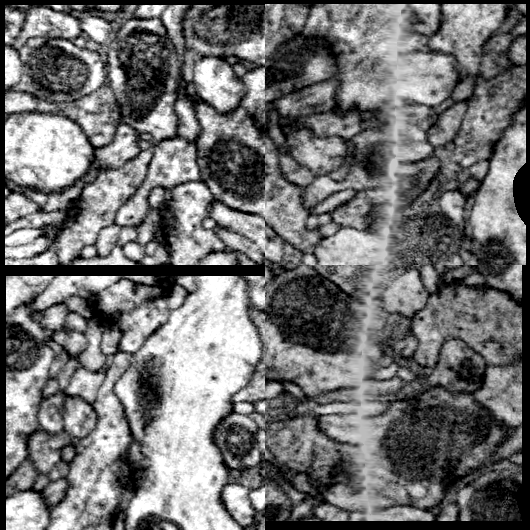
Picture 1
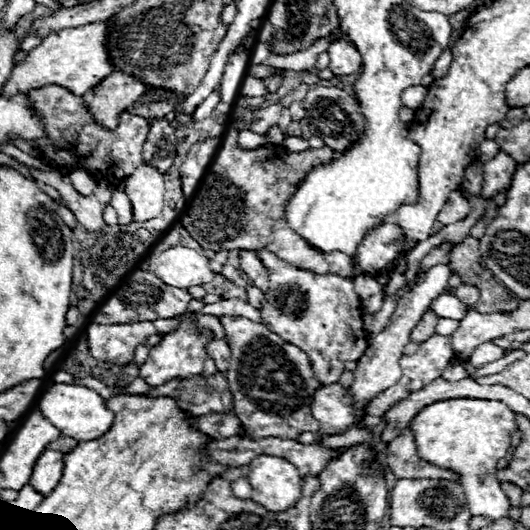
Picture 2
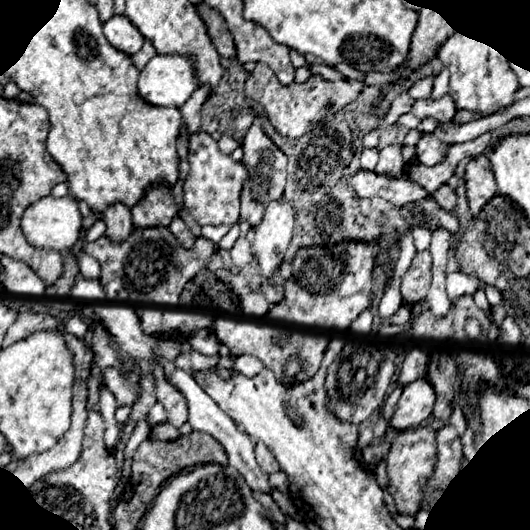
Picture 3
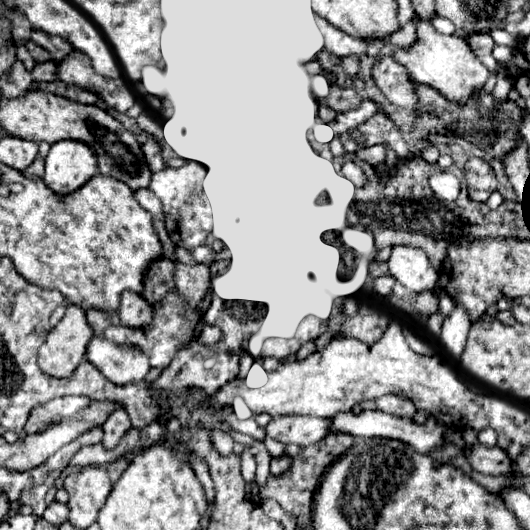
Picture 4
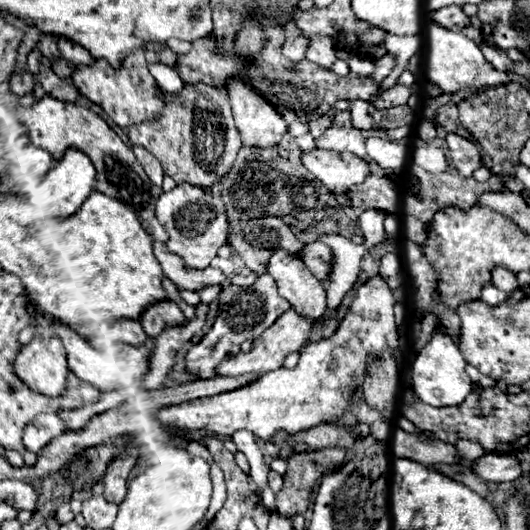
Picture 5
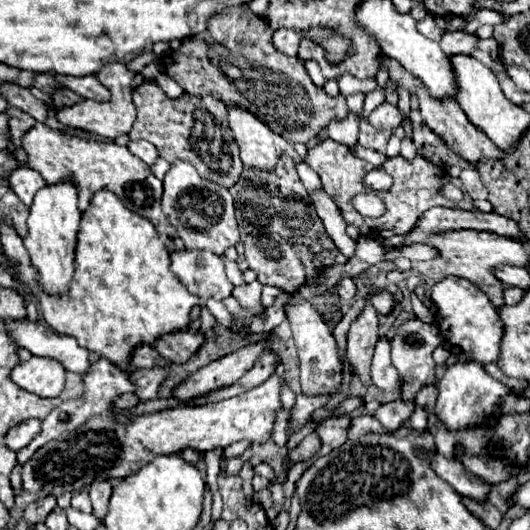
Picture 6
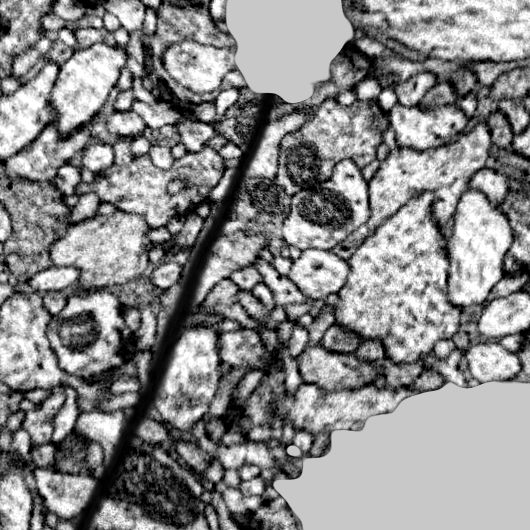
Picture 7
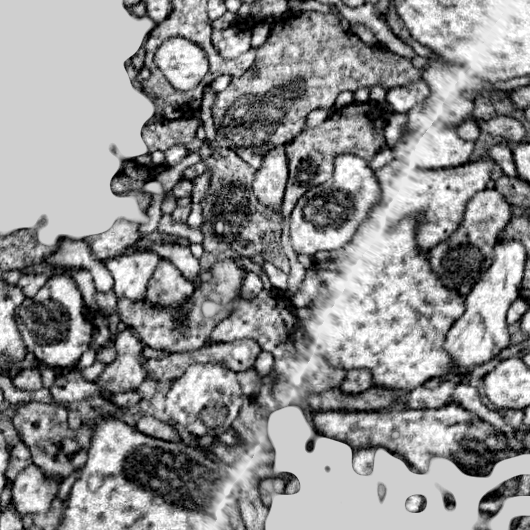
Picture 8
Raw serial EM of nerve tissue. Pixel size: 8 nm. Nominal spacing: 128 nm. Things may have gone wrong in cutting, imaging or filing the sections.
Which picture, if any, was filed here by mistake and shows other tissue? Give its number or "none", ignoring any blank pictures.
none

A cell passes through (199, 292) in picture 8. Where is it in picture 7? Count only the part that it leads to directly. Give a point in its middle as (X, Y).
(234, 251)

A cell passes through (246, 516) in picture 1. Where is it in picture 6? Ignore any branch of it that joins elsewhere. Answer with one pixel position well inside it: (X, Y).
(468, 396)

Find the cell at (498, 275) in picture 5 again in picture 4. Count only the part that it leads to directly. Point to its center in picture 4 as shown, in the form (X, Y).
(527, 316)

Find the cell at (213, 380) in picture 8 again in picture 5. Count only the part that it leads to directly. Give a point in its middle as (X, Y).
(308, 294)

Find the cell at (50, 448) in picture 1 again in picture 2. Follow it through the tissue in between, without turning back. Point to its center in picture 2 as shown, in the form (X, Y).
(522, 141)

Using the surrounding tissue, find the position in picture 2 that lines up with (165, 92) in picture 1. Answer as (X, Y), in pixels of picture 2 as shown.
(328, 472)

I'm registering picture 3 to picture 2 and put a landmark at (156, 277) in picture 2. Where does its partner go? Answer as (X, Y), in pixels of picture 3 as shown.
(278, 177)

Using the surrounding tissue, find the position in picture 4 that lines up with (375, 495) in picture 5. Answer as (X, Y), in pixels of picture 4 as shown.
(373, 482)

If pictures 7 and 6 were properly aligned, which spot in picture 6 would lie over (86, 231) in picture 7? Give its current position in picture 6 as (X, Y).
(460, 232)

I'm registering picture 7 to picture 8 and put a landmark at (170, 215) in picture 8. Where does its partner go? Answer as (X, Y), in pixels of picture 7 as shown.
(191, 221)

